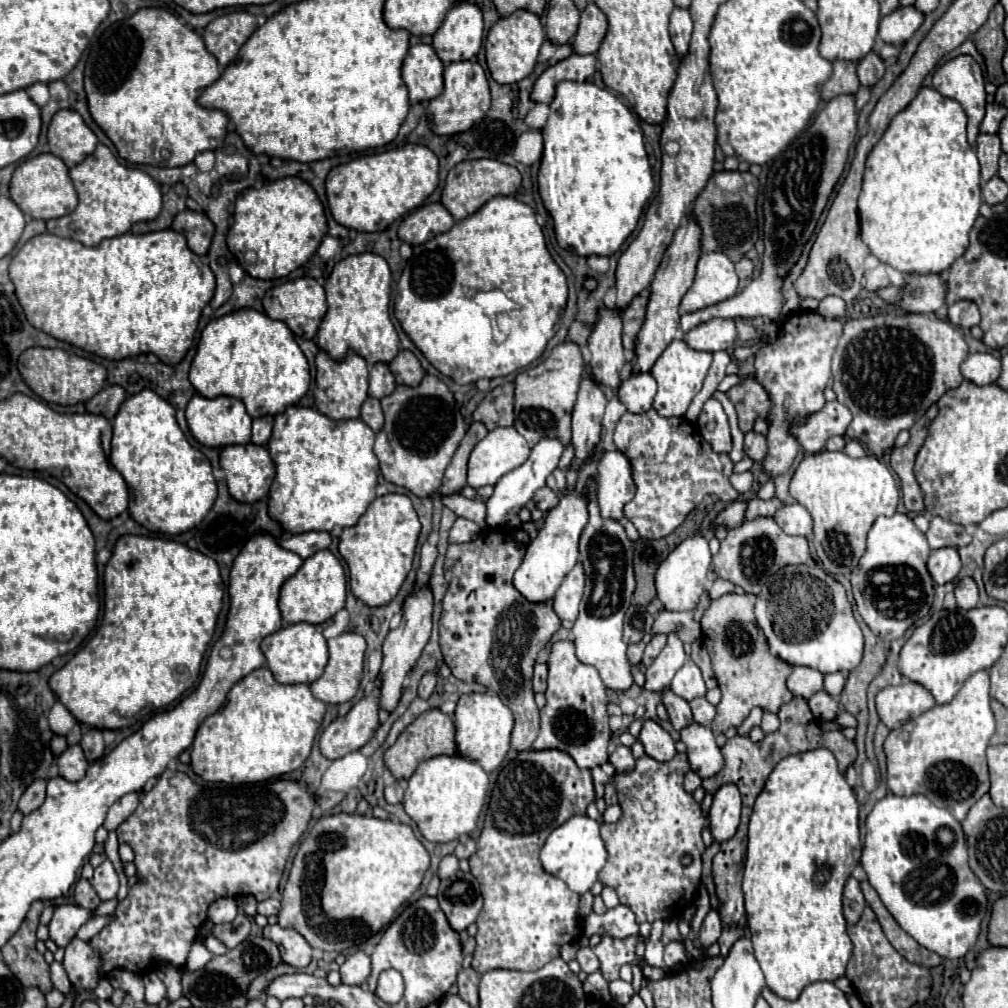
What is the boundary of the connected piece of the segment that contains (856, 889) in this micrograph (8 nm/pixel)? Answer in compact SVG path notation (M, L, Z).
M854 877L848 879L842 897L844 897L842 899L844 901L844 919L846 919L848 925L854 925L860 919L860 915L862 915L862 911L866 907L860 885L858 885L858 881Z

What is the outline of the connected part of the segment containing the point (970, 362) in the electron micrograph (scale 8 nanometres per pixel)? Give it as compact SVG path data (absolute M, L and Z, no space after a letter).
M972 353L962 363L962 375L974 385L996 383L1000 375L1000 359L992 357L990 353Z

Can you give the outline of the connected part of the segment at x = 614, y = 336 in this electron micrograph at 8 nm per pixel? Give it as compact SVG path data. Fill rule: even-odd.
M602 305L598 309L598 319L588 337L588 349L592 353L590 371L594 379L618 387L620 371L626 363L622 351L622 311L618 307Z

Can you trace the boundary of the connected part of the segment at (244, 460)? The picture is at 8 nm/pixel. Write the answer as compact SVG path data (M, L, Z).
M254 443L224 447L220 467L226 473L228 493L236 501L254 503L268 495L274 479L274 463L266 447Z

